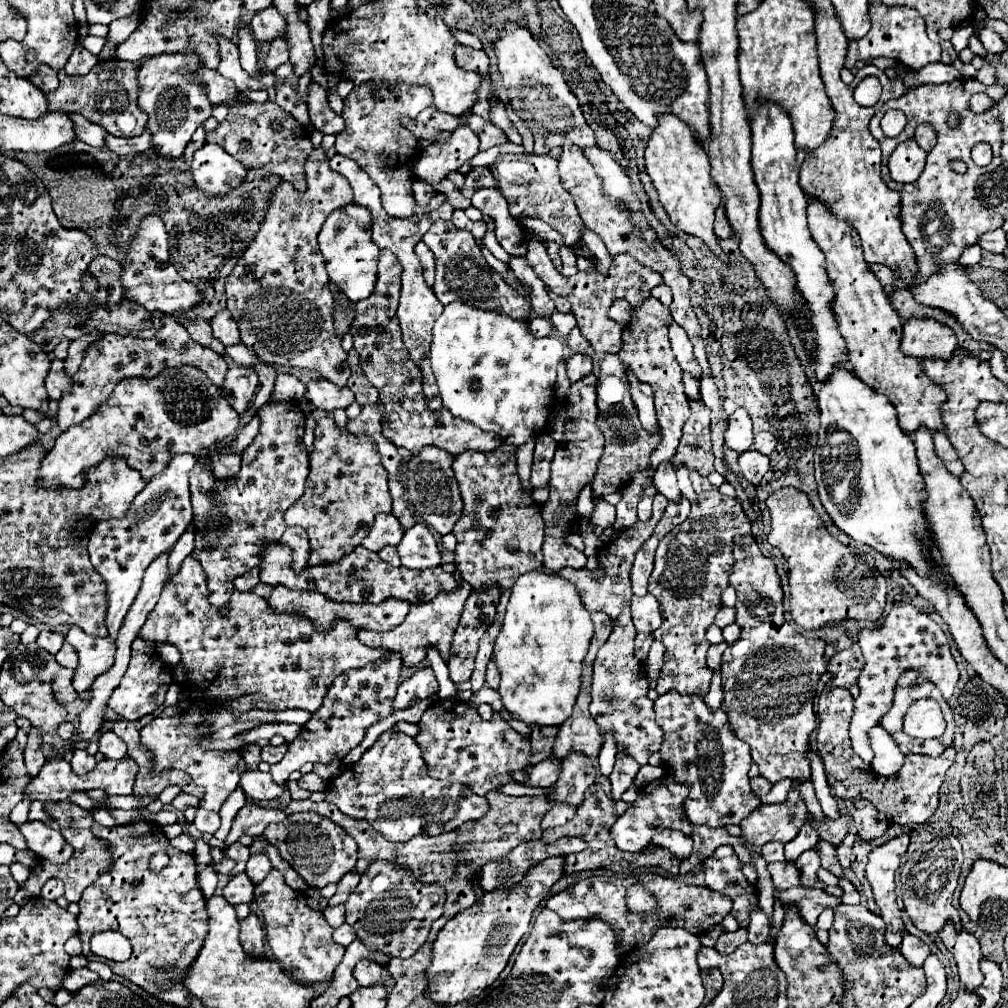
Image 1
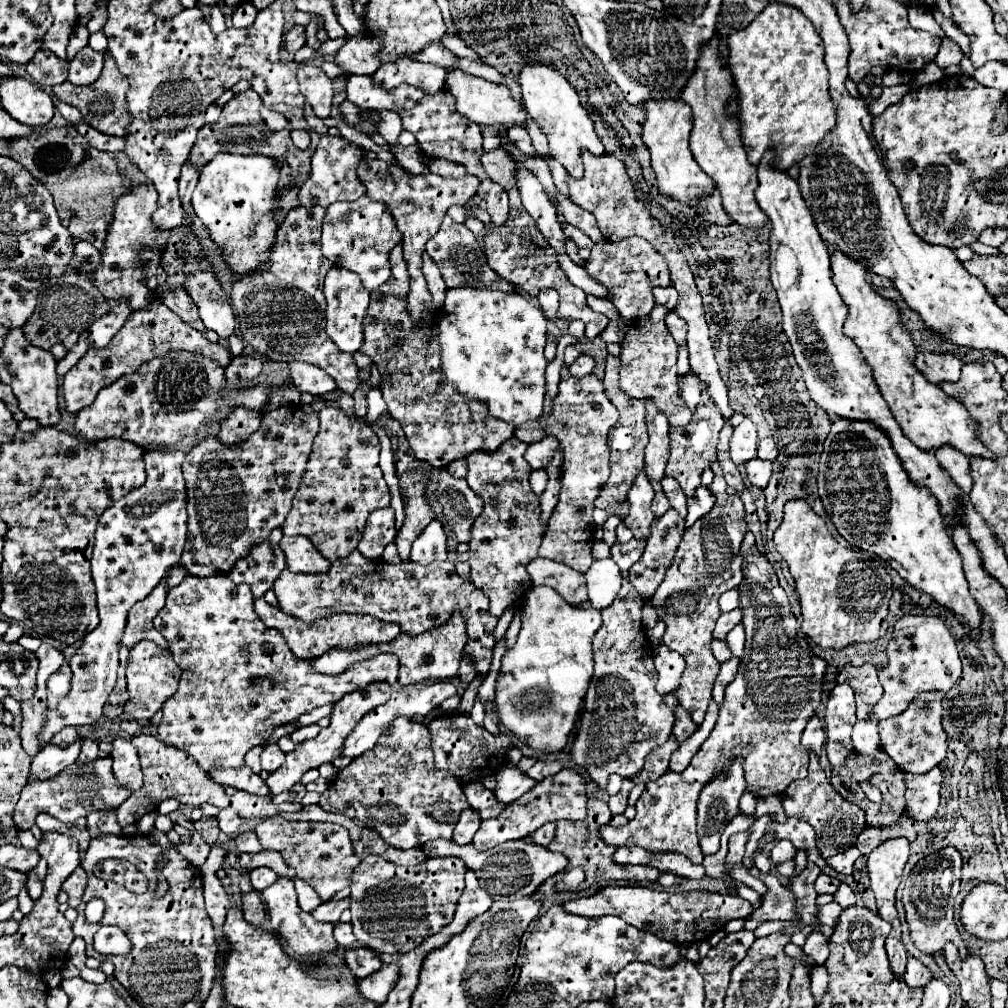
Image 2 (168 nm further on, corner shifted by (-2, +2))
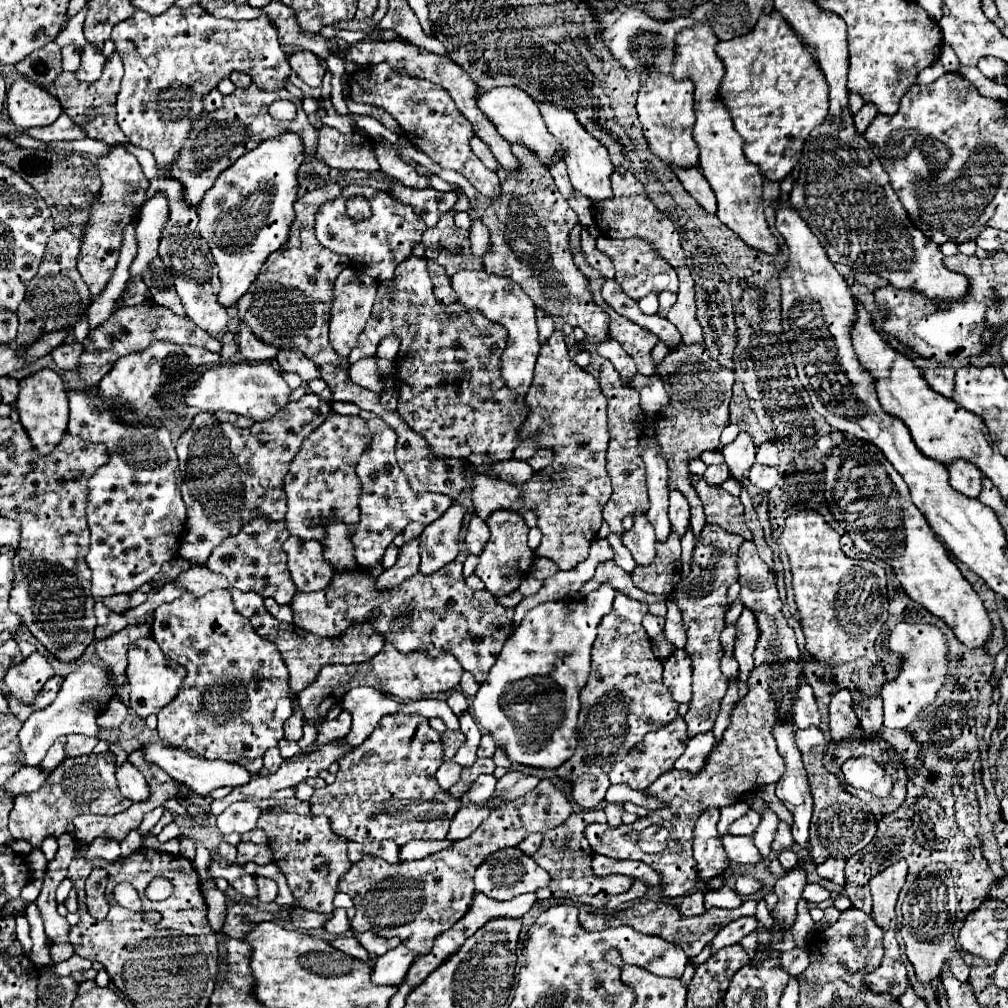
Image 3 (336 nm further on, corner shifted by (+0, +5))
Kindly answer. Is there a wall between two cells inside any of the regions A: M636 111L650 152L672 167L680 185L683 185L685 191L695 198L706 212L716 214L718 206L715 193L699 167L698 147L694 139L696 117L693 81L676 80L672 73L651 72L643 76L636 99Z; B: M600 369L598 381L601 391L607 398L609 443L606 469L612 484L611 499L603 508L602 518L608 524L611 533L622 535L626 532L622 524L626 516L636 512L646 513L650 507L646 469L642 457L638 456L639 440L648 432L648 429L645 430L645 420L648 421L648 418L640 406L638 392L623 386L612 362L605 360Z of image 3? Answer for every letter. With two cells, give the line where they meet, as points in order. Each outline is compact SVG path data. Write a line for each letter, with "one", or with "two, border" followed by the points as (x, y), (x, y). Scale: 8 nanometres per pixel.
A: two, border (671, 166), (675, 164), (682, 168), (698, 167)
B: one

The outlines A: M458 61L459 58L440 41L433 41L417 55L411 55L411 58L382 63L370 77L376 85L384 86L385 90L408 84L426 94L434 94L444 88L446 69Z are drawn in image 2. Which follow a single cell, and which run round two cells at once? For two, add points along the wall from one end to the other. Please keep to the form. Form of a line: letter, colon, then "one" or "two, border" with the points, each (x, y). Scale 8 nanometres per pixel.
A: two, border (410, 58), (438, 64), (445, 69)

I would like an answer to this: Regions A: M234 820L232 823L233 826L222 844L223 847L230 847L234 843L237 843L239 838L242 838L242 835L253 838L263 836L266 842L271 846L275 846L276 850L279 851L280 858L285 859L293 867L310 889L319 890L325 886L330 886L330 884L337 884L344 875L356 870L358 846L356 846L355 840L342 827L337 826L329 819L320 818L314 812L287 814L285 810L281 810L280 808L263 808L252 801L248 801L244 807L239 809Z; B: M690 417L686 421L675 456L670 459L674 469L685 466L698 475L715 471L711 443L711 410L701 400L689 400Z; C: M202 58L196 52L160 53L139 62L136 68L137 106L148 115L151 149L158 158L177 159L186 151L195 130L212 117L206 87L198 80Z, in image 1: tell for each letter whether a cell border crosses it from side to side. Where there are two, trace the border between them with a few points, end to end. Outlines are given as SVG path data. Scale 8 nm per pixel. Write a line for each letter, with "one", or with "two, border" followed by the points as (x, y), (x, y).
A: two, border (288, 814), (284, 820), (270, 824), (261, 833), (262, 835)
B: one
C: one

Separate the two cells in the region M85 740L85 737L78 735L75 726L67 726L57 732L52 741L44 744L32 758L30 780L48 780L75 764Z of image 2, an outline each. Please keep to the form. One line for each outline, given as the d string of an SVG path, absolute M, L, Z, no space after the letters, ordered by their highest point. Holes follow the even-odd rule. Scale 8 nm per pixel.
M67 726L63 730L60 730L60 732L57 732L56 736L52 737L50 743L58 746L67 746L67 744L72 743L77 738L79 738L79 735L75 726Z
M79 736L67 746L53 745L50 742L44 744L41 751L32 758L30 780L48 780L60 773L62 769L75 764L85 740L85 737Z

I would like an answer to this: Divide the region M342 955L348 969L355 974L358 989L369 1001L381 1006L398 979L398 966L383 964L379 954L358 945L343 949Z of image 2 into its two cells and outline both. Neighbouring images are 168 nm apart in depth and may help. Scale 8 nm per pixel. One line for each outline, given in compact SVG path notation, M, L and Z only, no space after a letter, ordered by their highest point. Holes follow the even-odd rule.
M354 945L352 948L343 949L342 955L357 981L369 977L371 973L376 973L384 965L379 954L368 947Z
M384 964L376 973L371 973L369 977L358 980L358 989L369 1001L381 1006L387 1001L387 996L398 979L398 966L394 964Z

